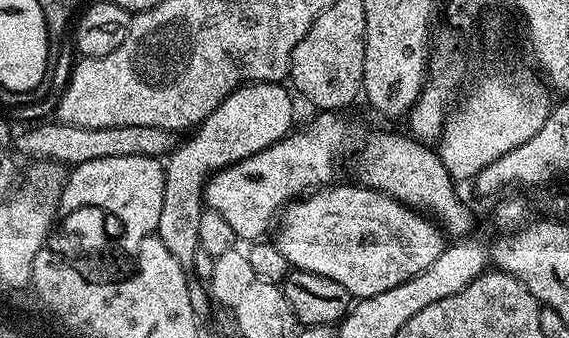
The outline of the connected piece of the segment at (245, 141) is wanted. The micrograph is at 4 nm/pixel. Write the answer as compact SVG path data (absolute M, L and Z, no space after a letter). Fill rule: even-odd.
M248 82L239 86L232 94L225 96L217 108L213 108L211 117L194 127L193 133L187 136L192 138L184 137L166 159L163 171L165 192L161 200L157 237L185 268L192 265L194 254L199 250L197 231L205 209L203 190L207 187L207 179L216 170L236 166L241 160L288 137L296 125L295 106L291 98L292 91L277 82ZM227 118L239 119L226 130L223 125Z

